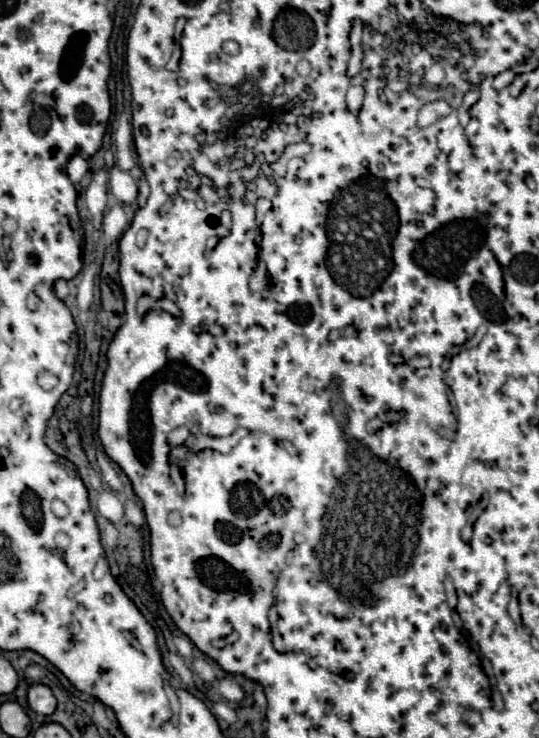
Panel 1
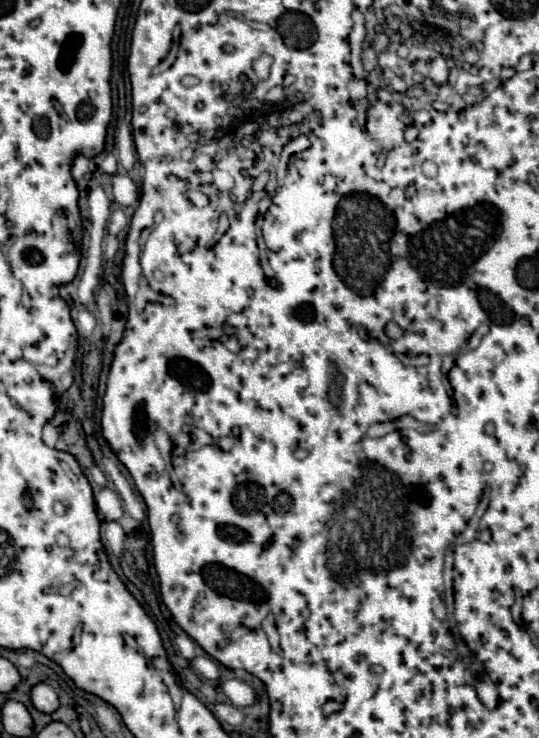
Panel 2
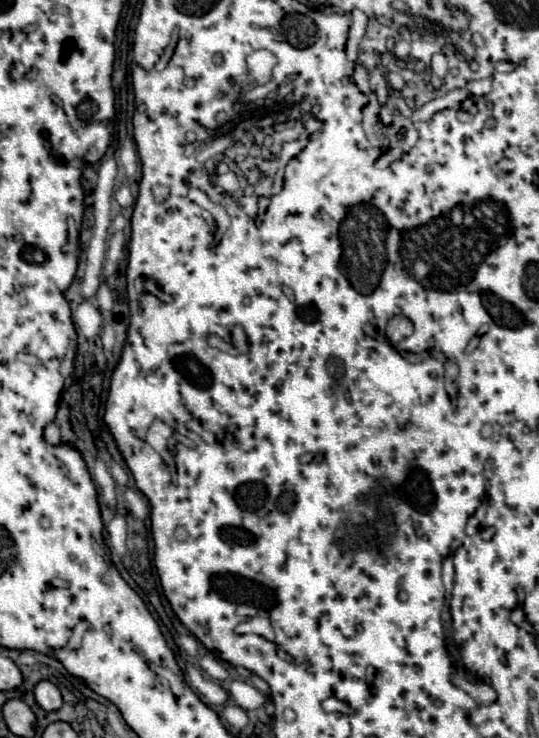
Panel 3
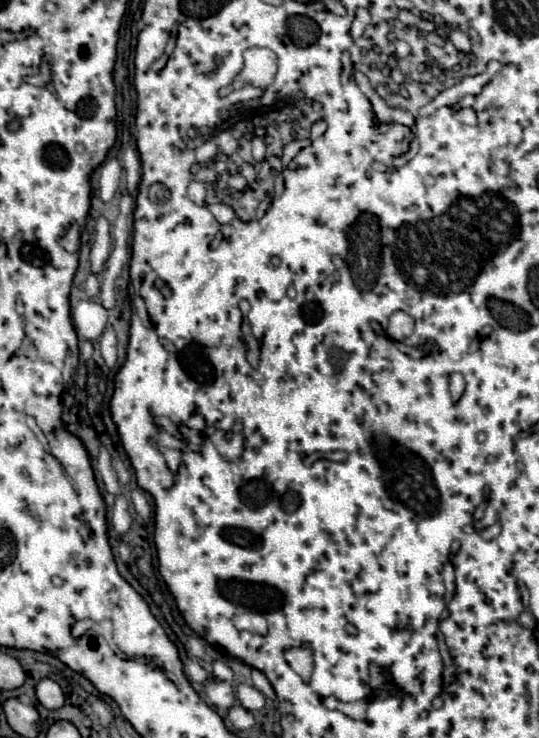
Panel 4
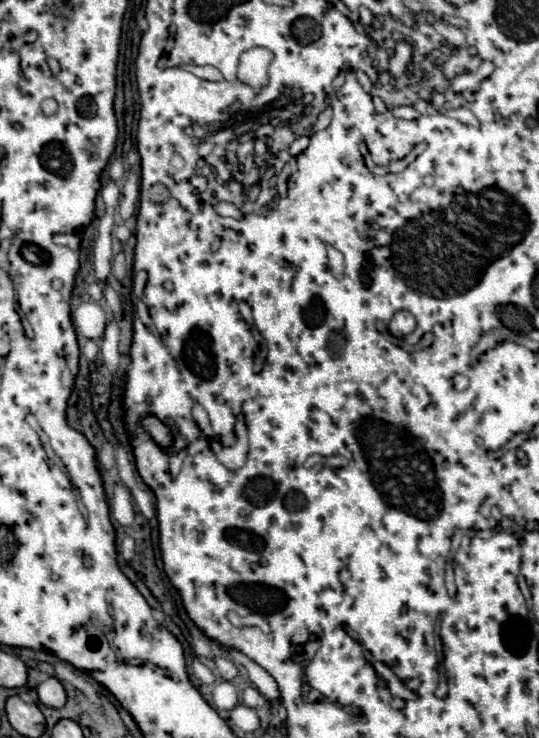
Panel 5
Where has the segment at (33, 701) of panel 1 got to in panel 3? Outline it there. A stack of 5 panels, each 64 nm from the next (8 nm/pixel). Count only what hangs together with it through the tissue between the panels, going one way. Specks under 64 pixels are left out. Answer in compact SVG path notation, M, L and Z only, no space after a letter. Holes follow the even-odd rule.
M42 680L42 682L36 684L34 698L36 698L38 706L42 706L48 712L58 710L62 706L62 694L60 694L60 690L52 682L48 682L48 680Z

